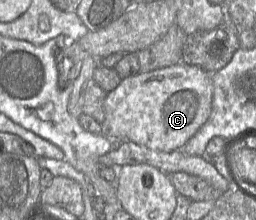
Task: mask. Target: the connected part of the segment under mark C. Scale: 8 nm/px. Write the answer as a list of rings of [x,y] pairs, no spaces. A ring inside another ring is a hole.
[[[179,63],[174,66],[154,70],[125,78],[117,88],[107,94],[104,101],[105,120],[102,134],[133,142],[149,149],[171,152],[181,149],[208,120],[212,111],[212,74],[198,66]]]

